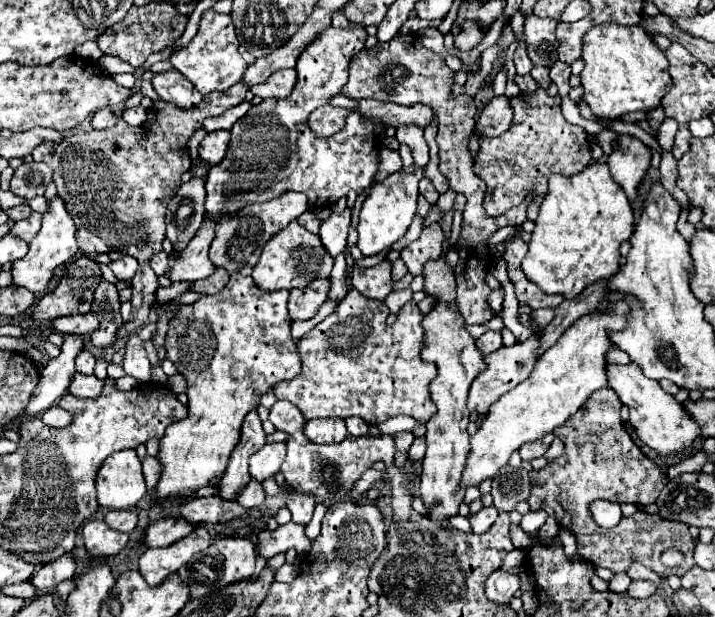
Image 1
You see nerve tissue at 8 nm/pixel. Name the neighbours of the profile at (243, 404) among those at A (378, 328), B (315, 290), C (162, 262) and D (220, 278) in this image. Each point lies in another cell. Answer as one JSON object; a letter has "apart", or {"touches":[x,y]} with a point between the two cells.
{"A":{"touches":[299,368]},"B":{"touches":[287,307]},"C":"apart","D":{"touches":[219,290]}}

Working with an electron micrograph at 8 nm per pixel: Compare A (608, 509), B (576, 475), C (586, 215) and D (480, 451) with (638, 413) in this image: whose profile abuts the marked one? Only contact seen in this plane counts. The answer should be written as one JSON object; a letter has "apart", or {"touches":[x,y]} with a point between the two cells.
{"A":"apart","B":{"touches":[615,393]},"C":"apart","D":{"touches":[606,373]}}

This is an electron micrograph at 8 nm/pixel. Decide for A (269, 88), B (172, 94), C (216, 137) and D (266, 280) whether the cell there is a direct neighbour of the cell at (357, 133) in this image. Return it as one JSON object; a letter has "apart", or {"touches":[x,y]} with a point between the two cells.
{"A":{"touches":[289,94]},"B":"apart","C":{"touches":[226,150]},"D":"apart"}

